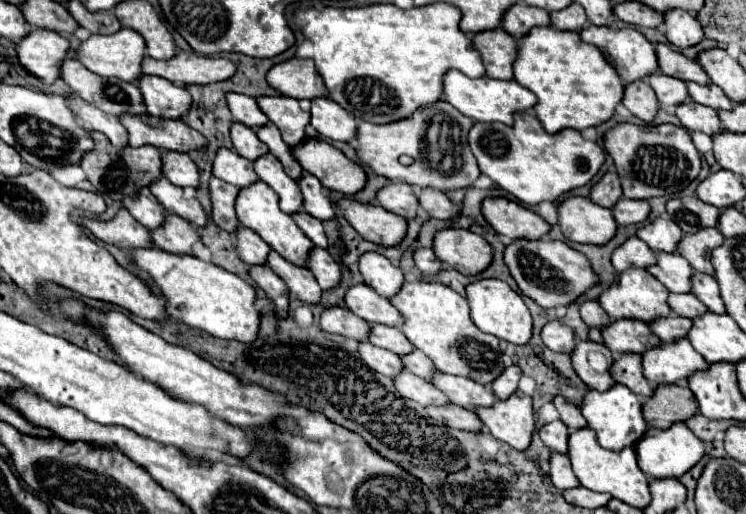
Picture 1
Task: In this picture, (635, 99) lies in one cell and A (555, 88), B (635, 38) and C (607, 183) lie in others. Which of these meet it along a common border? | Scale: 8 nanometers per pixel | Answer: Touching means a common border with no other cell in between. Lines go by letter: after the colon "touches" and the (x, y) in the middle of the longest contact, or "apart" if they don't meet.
A: touches (623, 93)
B: touches (635, 81)
C: apart

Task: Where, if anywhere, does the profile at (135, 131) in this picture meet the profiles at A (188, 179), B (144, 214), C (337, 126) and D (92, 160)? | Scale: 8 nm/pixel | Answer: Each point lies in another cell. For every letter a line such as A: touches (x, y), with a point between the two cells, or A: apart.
A: touches (175, 151)
B: apart
C: apart
D: touches (145, 145)

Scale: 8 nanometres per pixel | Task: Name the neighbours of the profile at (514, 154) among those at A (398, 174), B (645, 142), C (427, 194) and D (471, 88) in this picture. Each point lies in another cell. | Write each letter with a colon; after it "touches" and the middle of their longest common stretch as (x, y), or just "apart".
A: touches (472, 150)
B: touches (604, 149)
C: apart
D: touches (502, 122)

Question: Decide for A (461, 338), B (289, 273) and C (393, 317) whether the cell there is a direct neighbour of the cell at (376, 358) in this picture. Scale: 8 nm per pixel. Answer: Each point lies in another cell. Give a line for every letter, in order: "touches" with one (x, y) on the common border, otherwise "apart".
A: apart
B: apart
C: apart

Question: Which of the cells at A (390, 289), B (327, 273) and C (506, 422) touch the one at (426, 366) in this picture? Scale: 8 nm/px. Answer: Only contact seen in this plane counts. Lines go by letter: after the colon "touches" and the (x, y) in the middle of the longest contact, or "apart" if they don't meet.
A: apart
B: apart
C: apart

